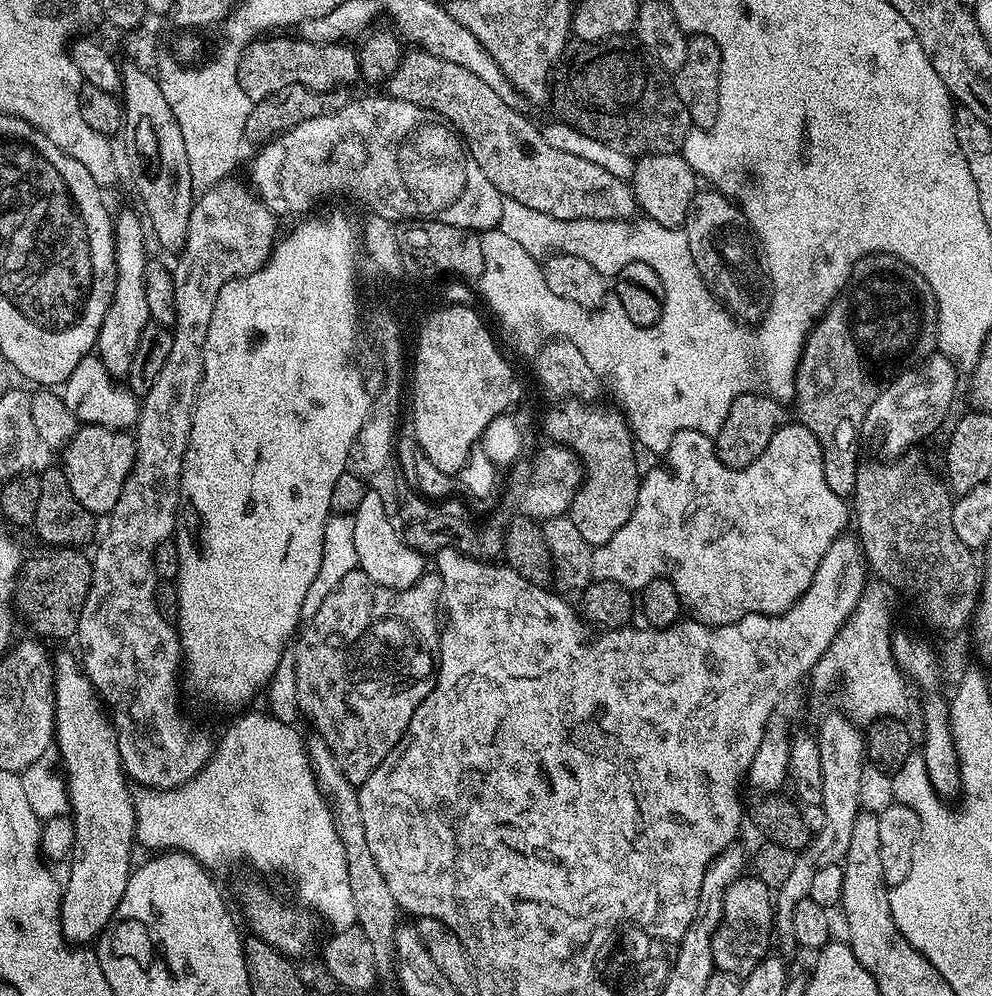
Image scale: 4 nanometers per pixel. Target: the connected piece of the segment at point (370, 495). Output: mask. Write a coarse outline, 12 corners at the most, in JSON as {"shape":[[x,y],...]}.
{"shape":[[368,491],[352,513],[356,566],[387,589],[426,575],[382,498]]}

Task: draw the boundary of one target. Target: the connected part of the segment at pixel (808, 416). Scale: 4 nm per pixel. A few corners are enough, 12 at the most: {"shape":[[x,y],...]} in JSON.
{"shape":[[886,252],[853,264],[808,331],[795,419],[848,498],[878,379],[860,354],[937,332],[926,278]]}

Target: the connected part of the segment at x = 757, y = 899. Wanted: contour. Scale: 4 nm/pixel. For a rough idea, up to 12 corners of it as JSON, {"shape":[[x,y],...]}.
{"shape":[[730,884],[711,940],[717,971],[746,978],[769,951],[772,890]]}

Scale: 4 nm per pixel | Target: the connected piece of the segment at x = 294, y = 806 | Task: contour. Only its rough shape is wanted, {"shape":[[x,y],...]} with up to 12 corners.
{"shape":[[267,711],[181,788],[132,797],[135,843],[289,872],[356,927],[305,737]]}

